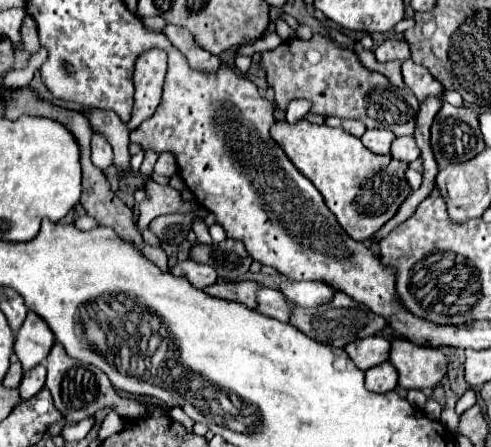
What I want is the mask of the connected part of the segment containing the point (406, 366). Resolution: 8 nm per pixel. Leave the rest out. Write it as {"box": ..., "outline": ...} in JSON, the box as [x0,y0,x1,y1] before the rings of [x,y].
{"box":[389,339,447,389],"outline":[[[393,339],[389,361],[395,365],[399,373],[401,389],[433,389],[441,383],[441,379],[447,373],[447,357],[441,351],[431,347],[419,347],[407,339]]]}

